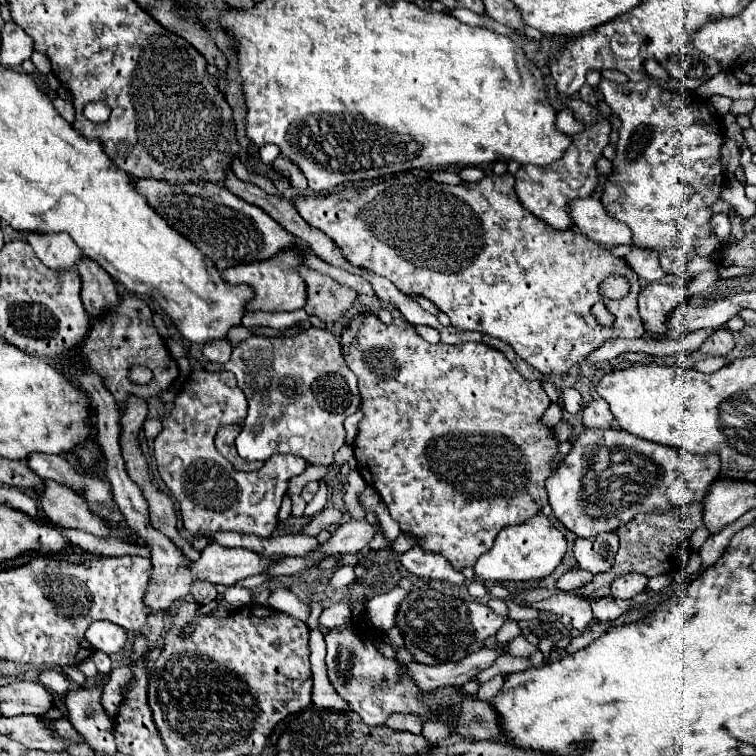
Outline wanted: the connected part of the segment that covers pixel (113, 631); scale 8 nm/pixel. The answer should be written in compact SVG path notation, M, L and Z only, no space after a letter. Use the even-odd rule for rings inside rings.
M108 622L90 624L86 636L92 648L104 654L116 654L126 644L126 630L116 624L108 624Z

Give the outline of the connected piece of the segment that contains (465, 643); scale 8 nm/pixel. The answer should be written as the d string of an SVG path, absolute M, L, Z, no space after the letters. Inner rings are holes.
M422 588L410 590L396 616L396 626L400 628L400 632L404 632L406 642L434 654L442 662L458 662L464 656L478 652L484 646L484 640L488 636L494 636L504 622L508 622L508 618L494 614L486 604L468 602L456 596L446 596L442 592Z

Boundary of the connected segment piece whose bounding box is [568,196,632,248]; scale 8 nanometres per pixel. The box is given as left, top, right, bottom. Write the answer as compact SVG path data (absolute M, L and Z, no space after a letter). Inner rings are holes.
M594 196L572 200L568 204L568 212L574 220L574 226L600 246L612 248L632 242L632 232L628 230L628 226L610 218L602 208L600 200L596 200Z

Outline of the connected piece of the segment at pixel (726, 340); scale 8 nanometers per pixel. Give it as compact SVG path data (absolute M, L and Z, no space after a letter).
M718 328L704 340L700 352L708 356L726 356L732 348L734 348L732 332L728 328Z

